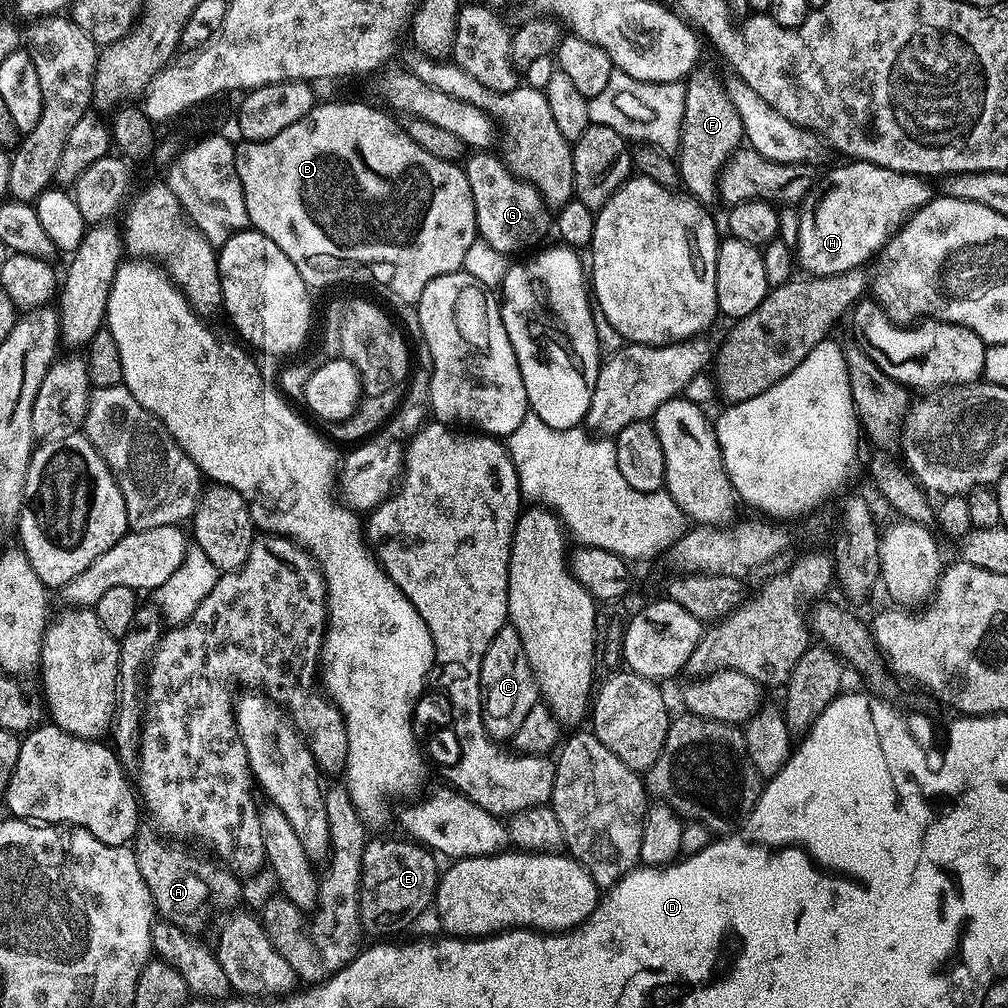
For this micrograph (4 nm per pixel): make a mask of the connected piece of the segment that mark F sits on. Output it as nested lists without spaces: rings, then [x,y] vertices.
[[[708,64],[692,68],[684,84],[684,122],[678,149],[679,179],[683,187],[701,202],[714,200],[718,194],[715,181],[720,167],[729,153],[741,147],[744,139],[744,127],[725,81],[720,81],[719,74]]]

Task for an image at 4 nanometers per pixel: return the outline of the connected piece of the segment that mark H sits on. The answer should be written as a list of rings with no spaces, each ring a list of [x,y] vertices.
[[[865,160],[850,162],[845,168],[836,168],[825,178],[825,188],[816,188],[804,200],[800,221],[796,224],[796,244],[794,260],[801,264],[810,276],[838,276],[841,272],[859,269],[873,259],[887,241],[890,231],[901,221],[909,210],[915,210],[933,199],[934,192],[917,175],[895,172],[877,164],[867,164]]]

